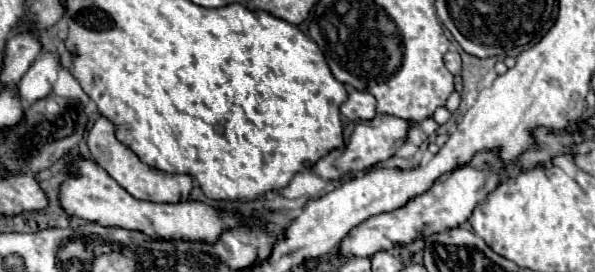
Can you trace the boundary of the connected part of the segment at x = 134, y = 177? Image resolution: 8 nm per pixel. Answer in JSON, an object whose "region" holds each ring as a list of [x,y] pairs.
{"region":[[[99,117],[89,131],[87,137],[89,151],[99,167],[103,167],[127,193],[131,193],[135,199],[145,199],[153,203],[179,203],[189,197],[189,191],[193,187],[193,179],[189,175],[171,175],[159,169],[153,169],[145,165],[127,145],[123,145],[115,137],[115,125],[107,117]]]}

